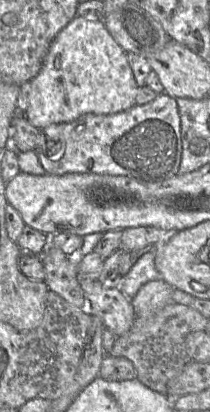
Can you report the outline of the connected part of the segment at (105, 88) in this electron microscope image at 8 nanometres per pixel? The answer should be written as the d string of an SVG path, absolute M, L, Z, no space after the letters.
M76 16L54 38L38 74L23 87L23 114L39 130L51 124L67 123L84 114L109 115L136 105L138 85L126 52L107 30L102 19Z

